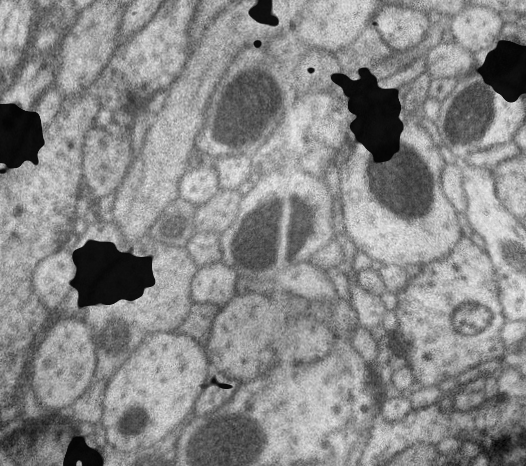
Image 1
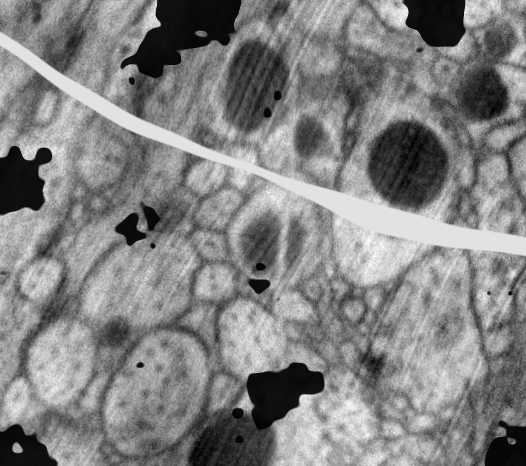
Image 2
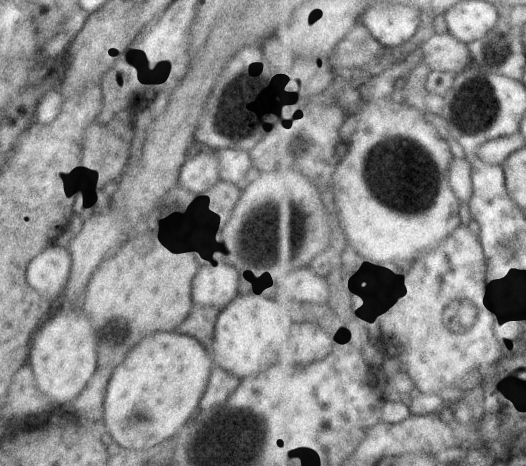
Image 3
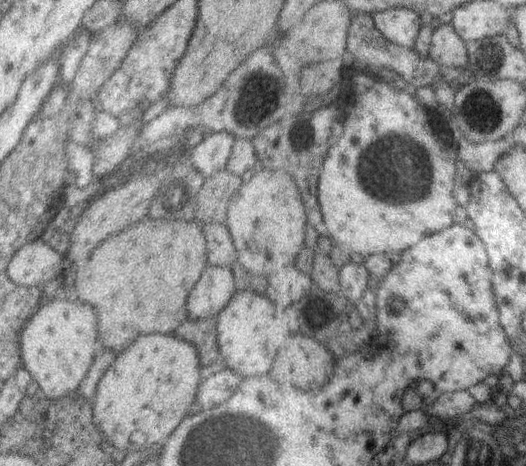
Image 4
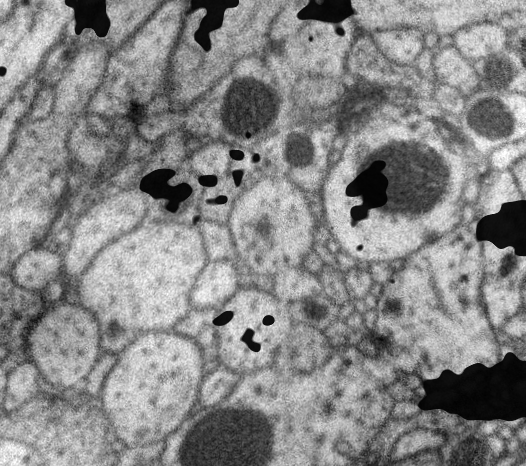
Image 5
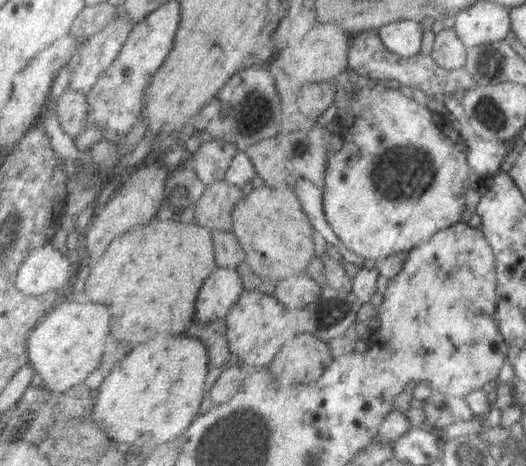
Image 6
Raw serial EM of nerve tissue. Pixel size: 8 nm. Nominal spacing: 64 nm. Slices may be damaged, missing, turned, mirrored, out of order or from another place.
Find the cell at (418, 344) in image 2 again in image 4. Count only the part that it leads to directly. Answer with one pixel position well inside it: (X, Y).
(442, 324)

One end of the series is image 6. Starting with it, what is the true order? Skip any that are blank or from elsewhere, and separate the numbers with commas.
6, 4, 5, 2, 3, 1

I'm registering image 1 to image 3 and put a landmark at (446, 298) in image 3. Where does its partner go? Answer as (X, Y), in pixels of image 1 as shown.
(458, 303)

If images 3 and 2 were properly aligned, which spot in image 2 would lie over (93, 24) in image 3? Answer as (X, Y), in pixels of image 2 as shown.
(98, 4)

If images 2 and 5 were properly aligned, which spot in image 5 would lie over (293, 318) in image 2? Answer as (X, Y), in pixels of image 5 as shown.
(298, 295)

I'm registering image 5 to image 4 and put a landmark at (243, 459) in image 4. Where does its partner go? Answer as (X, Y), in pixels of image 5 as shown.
(240, 453)

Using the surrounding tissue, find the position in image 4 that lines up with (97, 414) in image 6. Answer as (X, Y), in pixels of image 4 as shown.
(92, 417)

